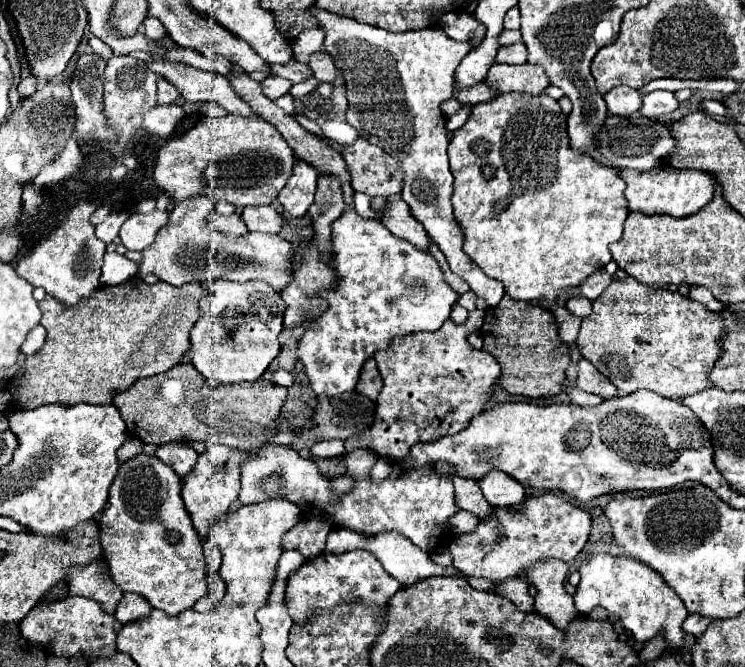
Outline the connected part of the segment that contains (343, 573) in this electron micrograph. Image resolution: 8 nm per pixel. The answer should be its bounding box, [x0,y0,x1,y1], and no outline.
[286,550,400,624]

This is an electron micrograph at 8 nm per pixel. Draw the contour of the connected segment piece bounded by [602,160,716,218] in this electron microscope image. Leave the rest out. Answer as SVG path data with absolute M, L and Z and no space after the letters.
M606 160L602 164L614 168L624 178L626 182L624 196L626 196L630 212L642 212L648 216L670 214L674 218L688 218L696 214L698 210L702 210L708 202L712 202L716 194L716 178L712 174L706 174L704 170L690 170L690 168L672 170L670 166L656 166L650 172L636 172L628 168L616 168Z

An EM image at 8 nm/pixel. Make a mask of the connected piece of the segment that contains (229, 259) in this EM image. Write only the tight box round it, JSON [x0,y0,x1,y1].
[140,196,294,292]

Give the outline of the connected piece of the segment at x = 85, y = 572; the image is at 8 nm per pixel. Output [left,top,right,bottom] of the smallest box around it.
[64,556,124,614]

